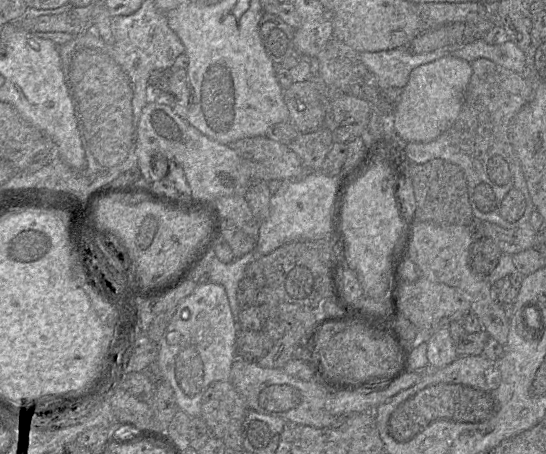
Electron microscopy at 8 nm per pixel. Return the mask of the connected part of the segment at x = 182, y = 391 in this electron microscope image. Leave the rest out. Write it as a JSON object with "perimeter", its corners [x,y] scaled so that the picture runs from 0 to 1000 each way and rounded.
{"perimeter":[[[397,623],[361,626],[357,639],[339,654],[324,674],[299,740],[289,753],[286,800],[302,844],[319,861],[328,903],[348,919],[364,919],[370,874],[383,848],[397,839],[421,835],[421,817],[432,791],[434,709],[425,694],[412,634]]]}

